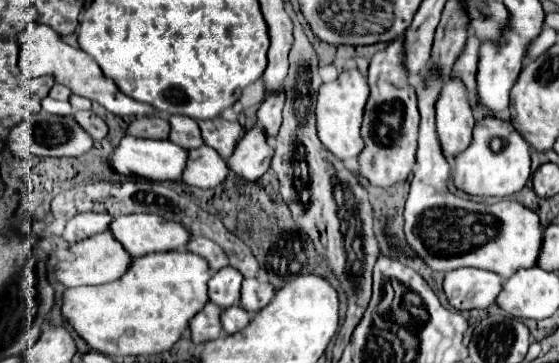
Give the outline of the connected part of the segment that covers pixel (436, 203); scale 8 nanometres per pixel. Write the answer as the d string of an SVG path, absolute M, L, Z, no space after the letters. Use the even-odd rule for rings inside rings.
M429 64L425 70L419 72L417 90L419 90L419 112L421 112L421 128L419 128L419 150L417 150L417 166L415 176L411 182L411 190L405 204L405 234L407 244L417 252L419 258L425 260L425 264L431 270L449 272L463 266L473 266L481 270L491 270L503 276L505 280L511 278L519 268L533 268L537 266L537 258L543 246L543 228L539 224L539 216L525 208L523 204L515 200L501 200L495 204L485 202L473 202L469 198L461 198L453 194L447 186L449 180L449 162L441 152L439 138L435 132L435 102L439 96L439 90L443 86L443 80L439 80L433 64Z

